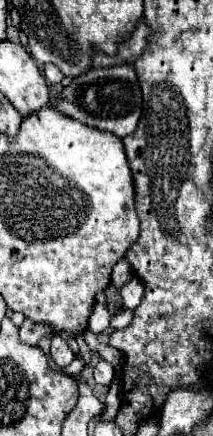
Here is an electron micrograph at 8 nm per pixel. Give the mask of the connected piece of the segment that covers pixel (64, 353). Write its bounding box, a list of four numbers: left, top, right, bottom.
[51,335,74,367]

